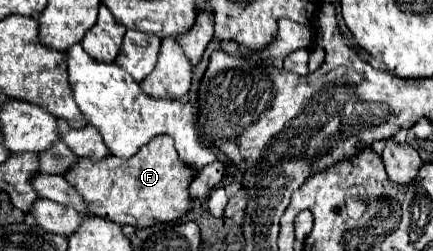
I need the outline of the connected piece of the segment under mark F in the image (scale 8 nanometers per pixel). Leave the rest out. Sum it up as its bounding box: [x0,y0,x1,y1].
[65,135,195,227]

